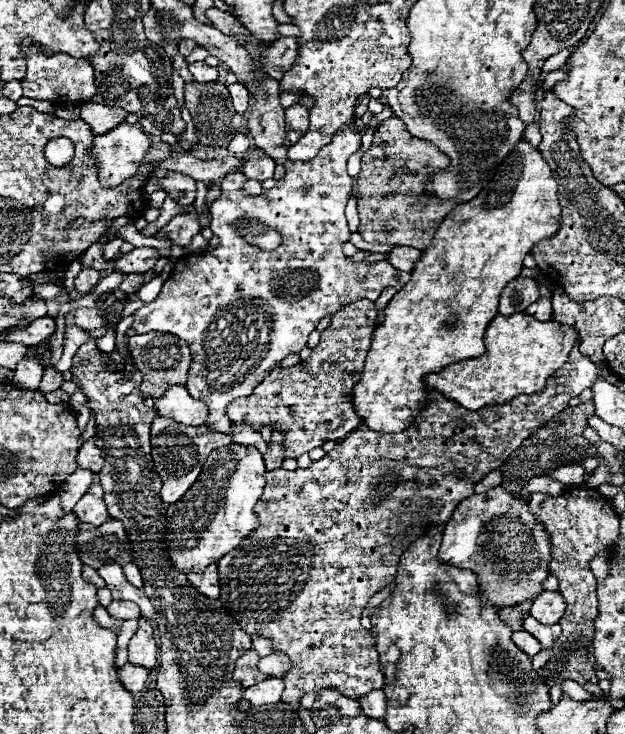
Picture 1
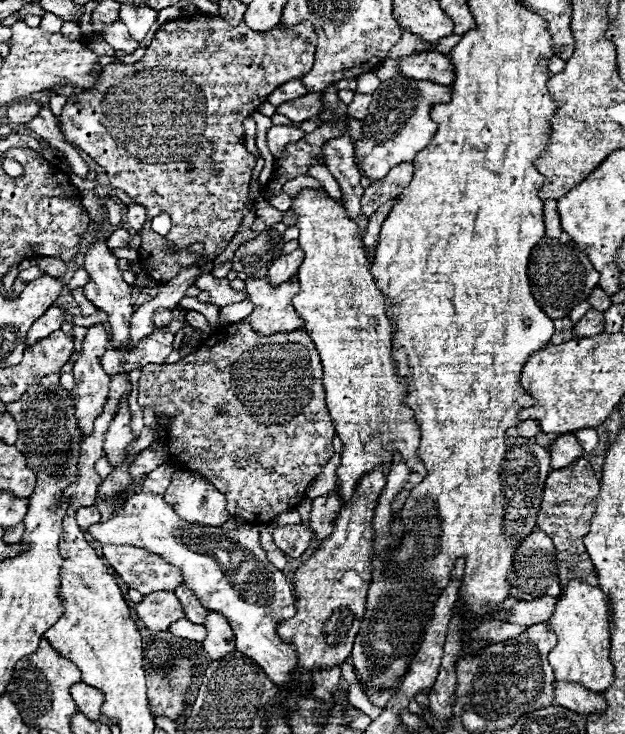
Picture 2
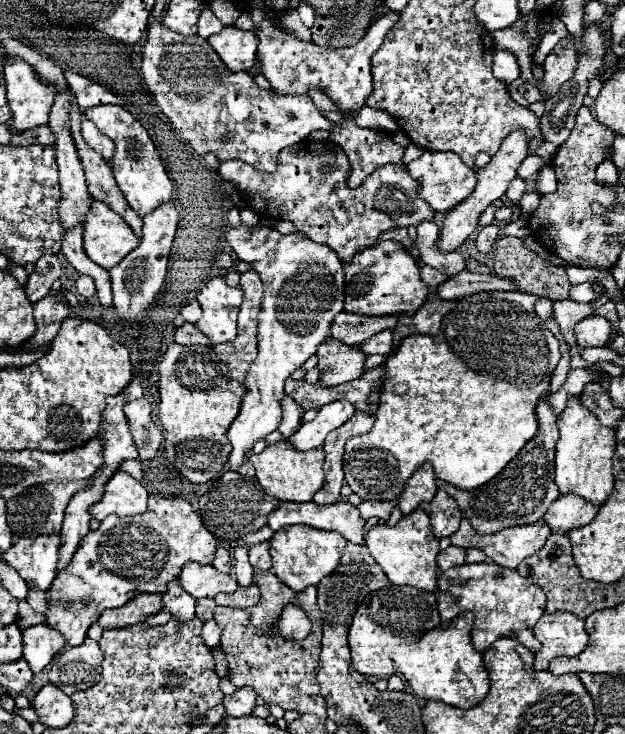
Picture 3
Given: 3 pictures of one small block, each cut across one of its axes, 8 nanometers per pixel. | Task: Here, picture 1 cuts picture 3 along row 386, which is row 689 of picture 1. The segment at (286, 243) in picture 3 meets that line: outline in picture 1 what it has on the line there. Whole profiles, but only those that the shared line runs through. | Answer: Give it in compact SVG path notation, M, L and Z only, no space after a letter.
M268 678L262 684L254 684L244 690L244 700L250 702L250 706L262 706L262 704L276 704L280 702L280 696L284 692L284 682L278 678Z

